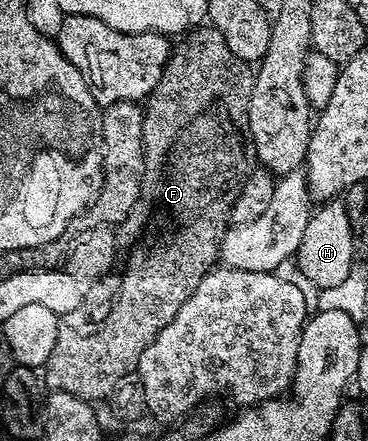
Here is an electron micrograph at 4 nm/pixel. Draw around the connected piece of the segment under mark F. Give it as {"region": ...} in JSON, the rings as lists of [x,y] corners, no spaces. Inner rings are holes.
{"region":[[[197,26],[181,40],[184,41],[173,47],[172,56],[162,70],[162,78],[158,78],[158,86],[154,86],[151,96],[147,97],[144,108],[144,185],[140,188],[138,202],[123,222],[123,227],[132,231],[132,249],[129,250],[125,260],[123,257],[118,270],[113,270],[95,281],[89,287],[92,288],[89,292],[87,289],[86,295],[81,299],[76,310],[60,316],[58,342],[54,342],[54,350],[50,354],[48,363],[42,368],[42,379],[52,392],[74,394],[89,402],[107,401],[118,386],[118,382],[122,382],[122,378],[132,376],[136,372],[138,362],[142,358],[142,350],[146,350],[146,346],[150,346],[150,342],[154,342],[154,338],[158,338],[158,330],[162,330],[162,326],[166,326],[166,322],[170,322],[170,318],[174,318],[174,314],[178,314],[178,310],[182,310],[182,302],[186,302],[186,298],[190,294],[194,294],[194,290],[198,290],[198,282],[202,282],[204,275],[212,271],[217,263],[224,231],[230,226],[234,202],[238,198],[246,178],[252,169],[257,167],[256,151],[250,134],[250,90],[254,75],[253,65],[249,61],[238,58],[238,54],[234,54],[234,50],[230,50],[230,46],[226,46],[226,38],[222,38],[222,34],[218,34],[218,30],[214,27]]]}

